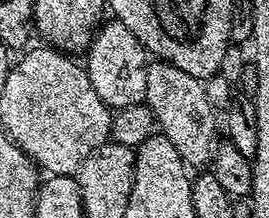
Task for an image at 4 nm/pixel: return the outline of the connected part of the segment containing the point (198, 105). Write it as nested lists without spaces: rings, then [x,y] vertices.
[[[160,59],[147,63],[146,77],[148,86],[144,102],[152,110],[157,131],[166,136],[172,146],[176,146],[183,162],[188,166],[209,165],[219,139],[217,136],[220,136],[220,124],[219,121],[218,124],[214,121],[216,109],[212,102],[208,102],[205,83],[192,78],[192,74],[184,74],[184,70],[176,70],[176,66]]]

